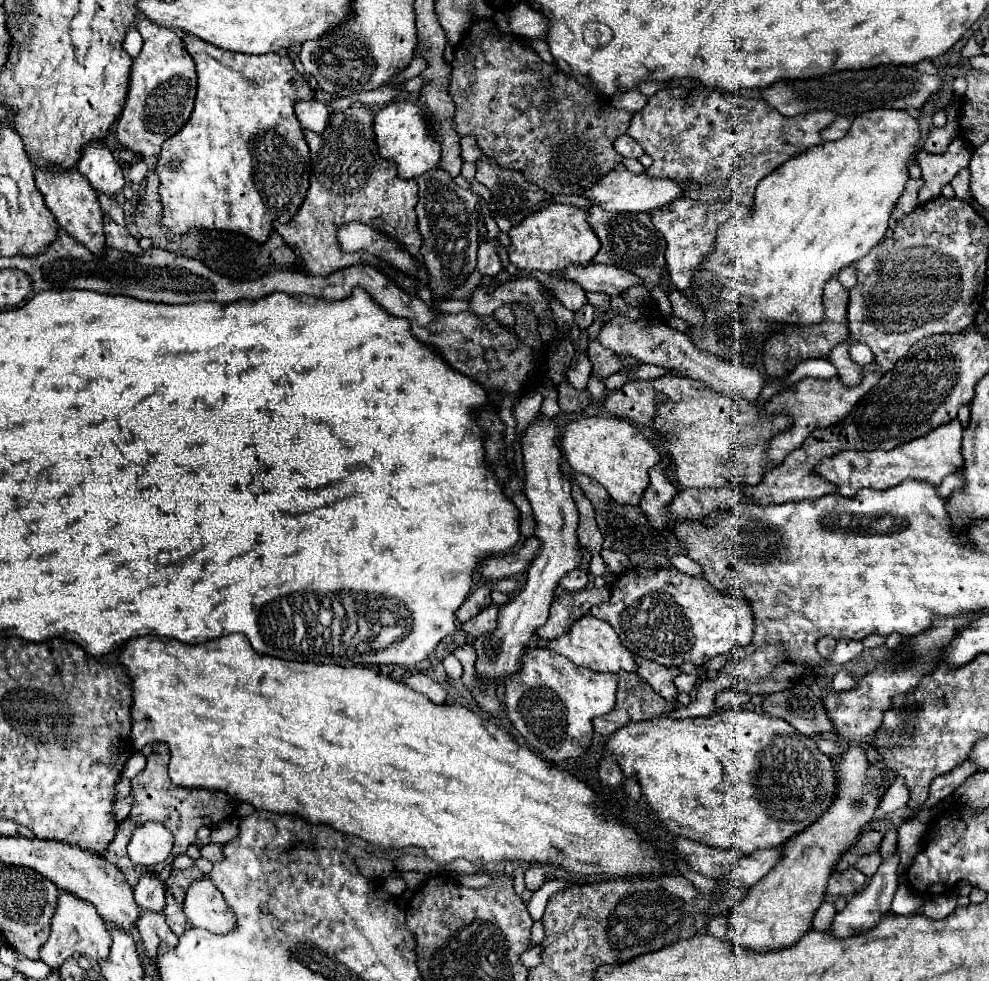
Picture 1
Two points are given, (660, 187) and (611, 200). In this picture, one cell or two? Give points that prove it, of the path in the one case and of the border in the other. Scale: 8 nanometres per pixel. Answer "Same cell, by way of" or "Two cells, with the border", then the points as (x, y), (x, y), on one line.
Same cell, by way of (646, 202)

